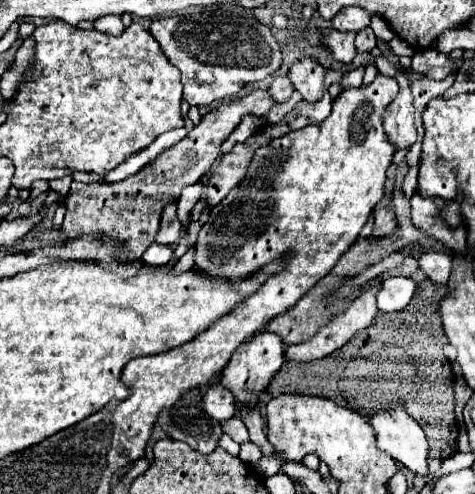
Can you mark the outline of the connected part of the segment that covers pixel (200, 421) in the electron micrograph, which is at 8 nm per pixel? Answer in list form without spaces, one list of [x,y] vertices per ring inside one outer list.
[[[171,407],[161,411],[157,417],[157,427],[167,433],[167,437],[187,443],[191,449],[207,455],[217,447],[223,435],[219,421],[207,417],[201,407]]]

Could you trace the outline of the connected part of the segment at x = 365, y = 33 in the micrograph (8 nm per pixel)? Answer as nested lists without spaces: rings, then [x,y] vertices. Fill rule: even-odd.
[[[365,27],[365,29],[357,31],[355,47],[357,47],[357,51],[371,51],[375,47],[375,41],[377,41],[377,37],[375,37],[373,29],[371,27]]]

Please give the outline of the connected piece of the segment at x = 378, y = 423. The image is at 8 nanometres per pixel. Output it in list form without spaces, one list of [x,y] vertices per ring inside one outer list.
[[[403,407],[377,411],[367,417],[375,431],[377,447],[413,473],[427,473],[427,439],[423,429],[407,415]]]

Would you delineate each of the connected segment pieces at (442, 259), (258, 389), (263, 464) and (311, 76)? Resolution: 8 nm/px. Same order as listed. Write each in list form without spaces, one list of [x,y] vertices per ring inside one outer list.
[[[425,249],[421,259],[419,259],[419,267],[425,271],[425,275],[439,285],[445,285],[451,273],[451,253],[443,253],[443,251],[433,251],[433,249]]]
[[[269,331],[257,333],[251,341],[241,343],[237,347],[227,367],[221,371],[219,383],[233,393],[237,411],[241,407],[259,407],[259,395],[263,395],[263,391],[267,389],[269,381],[273,379],[273,375],[279,371],[281,365],[283,365],[283,341],[279,339],[279,335]]]
[[[262,457],[262,459],[255,464],[255,469],[261,477],[271,477],[275,473],[279,473],[281,469],[281,461],[279,459],[273,459],[273,457]]]
[[[305,57],[289,69],[289,77],[295,85],[295,89],[303,95],[305,101],[319,101],[325,93],[325,73],[327,69],[315,59]]]

